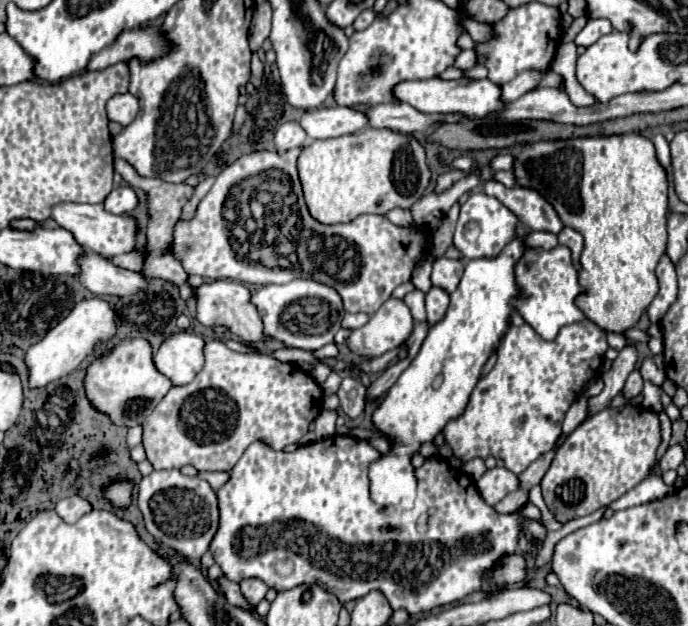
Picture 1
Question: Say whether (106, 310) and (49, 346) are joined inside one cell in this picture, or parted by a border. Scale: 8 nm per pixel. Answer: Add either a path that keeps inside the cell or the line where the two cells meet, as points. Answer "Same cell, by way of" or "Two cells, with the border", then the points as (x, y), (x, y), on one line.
Same cell, by way of (84, 325)

